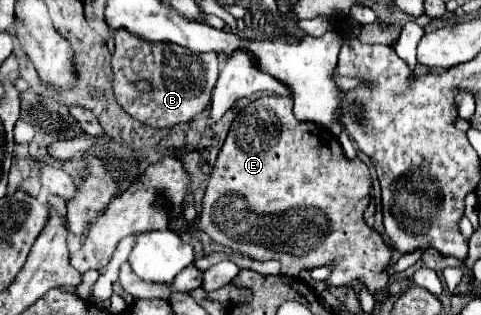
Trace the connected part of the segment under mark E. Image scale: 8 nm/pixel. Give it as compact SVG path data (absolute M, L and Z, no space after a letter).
M269 95L269 97L261 97L261 99L253 101L251 105L247 105L239 113L239 117L235 117L235 121L233 121L233 125L229 129L227 141L225 141L219 157L217 157L215 169L211 173L211 179L209 179L205 197L203 197L203 211L201 211L199 229L205 231L213 241L217 241L217 243L221 243L221 245L225 245L225 247L241 253L241 255L247 255L247 257L251 257L255 261L277 259L281 263L281 275L287 275L287 277L299 275L301 269L315 269L315 267L329 265L329 263L335 261L337 265L335 265L335 271L331 273L331 277L327 279L327 285L349 287L349 285L355 285L355 283L363 283L375 295L375 293L379 293L379 291L383 291L387 287L389 275L385 273L385 267L389 265L391 249L389 249L389 245L385 245L383 237L377 231L373 231L365 223L365 219L363 219L363 211L369 205L369 189L371 189L371 175L365 163L361 163L358 157L347 159L345 153L343 153L343 149L341 149L341 145L339 145L339 141L337 141L337 137L333 133L329 133L325 127L315 125L315 123L305 123L305 121L295 121L291 99Z

